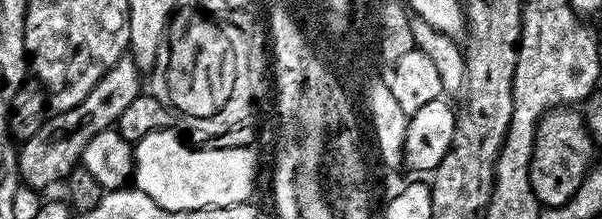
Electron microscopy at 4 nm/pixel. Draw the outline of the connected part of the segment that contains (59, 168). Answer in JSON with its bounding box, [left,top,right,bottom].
[18,55,142,191]

